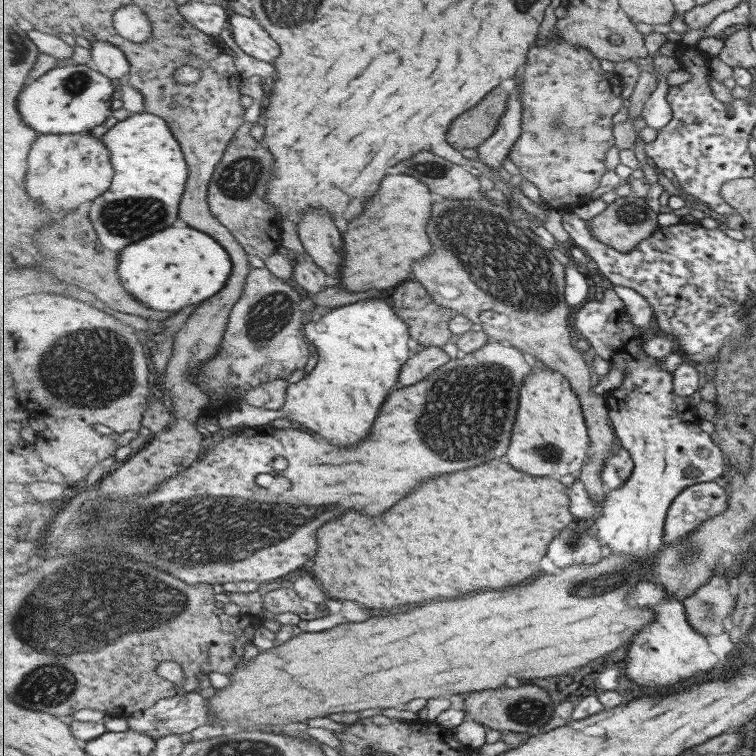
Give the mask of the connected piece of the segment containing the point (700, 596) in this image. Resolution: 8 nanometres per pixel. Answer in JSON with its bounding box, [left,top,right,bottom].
[687,570,738,635]

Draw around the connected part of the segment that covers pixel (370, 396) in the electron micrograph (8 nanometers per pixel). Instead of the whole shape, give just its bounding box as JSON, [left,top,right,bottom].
[220,299,411,446]

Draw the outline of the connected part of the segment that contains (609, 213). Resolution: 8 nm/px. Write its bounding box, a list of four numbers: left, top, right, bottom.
[588,191,659,254]

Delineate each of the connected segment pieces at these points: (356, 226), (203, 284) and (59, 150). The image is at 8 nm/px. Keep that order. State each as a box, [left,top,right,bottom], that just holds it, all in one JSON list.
[[340,174,437,292],[119,226,233,310],[29,133,115,218]]

